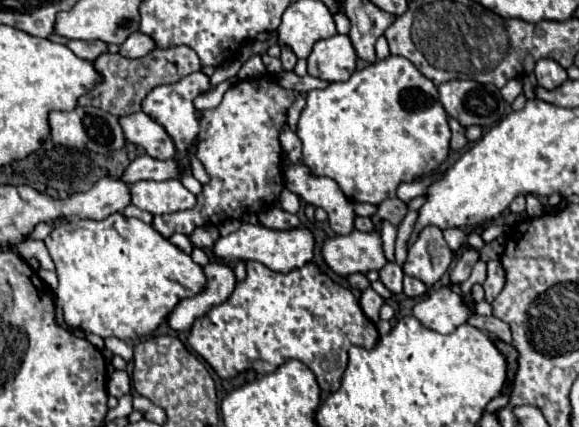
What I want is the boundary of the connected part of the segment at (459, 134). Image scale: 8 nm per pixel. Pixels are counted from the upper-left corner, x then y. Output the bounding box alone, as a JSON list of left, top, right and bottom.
[449,119,467,151]

